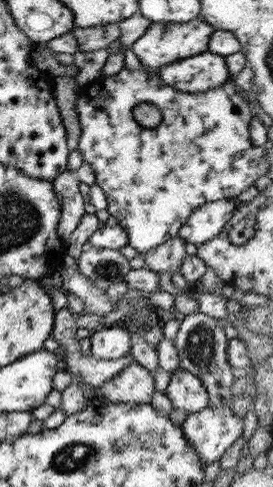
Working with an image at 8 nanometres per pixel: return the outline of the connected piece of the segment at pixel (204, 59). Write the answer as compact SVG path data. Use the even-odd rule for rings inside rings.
M208 51L192 55L188 58L175 60L174 62L169 62L164 66L159 66L156 69L156 72L164 84L171 86L180 92L187 93L204 92L205 90L216 88L226 79L233 77L226 68L224 56L212 54Z

